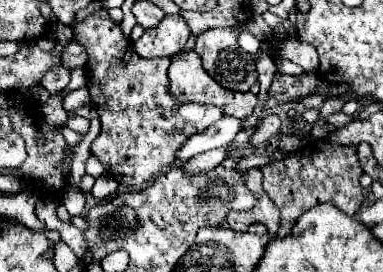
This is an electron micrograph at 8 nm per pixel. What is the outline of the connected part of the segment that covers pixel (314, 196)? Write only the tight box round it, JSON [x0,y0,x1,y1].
[261,140,363,238]

